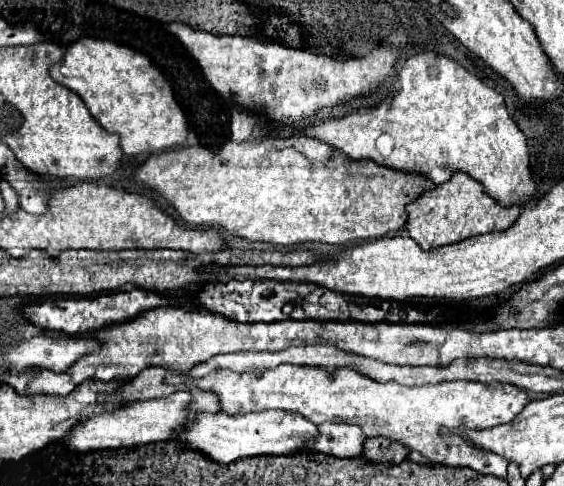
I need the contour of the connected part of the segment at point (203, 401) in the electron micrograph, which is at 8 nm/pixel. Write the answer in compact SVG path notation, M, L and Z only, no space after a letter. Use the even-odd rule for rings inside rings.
M188 387L194 395L194 403L192 403L192 409L194 411L208 411L208 413L216 413L220 409L220 401L212 395L212 393L206 393L206 391L200 391L196 387Z

